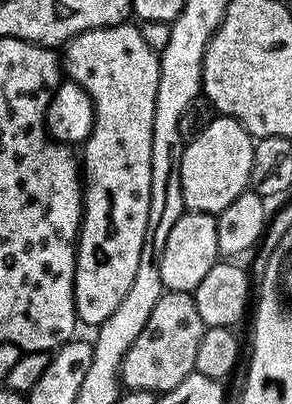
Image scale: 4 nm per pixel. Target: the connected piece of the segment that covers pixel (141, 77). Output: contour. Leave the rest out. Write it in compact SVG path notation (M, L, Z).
M126 23L83 31L65 42L63 69L68 80L77 82L89 92L95 111L93 130L83 142L83 208L81 232L77 238L75 307L77 320L82 326L96 327L111 316L127 295L135 280L139 251L143 251L143 239L147 235L147 215L151 211L151 143L161 58L158 50L147 47L147 39L143 39L140 28Z

